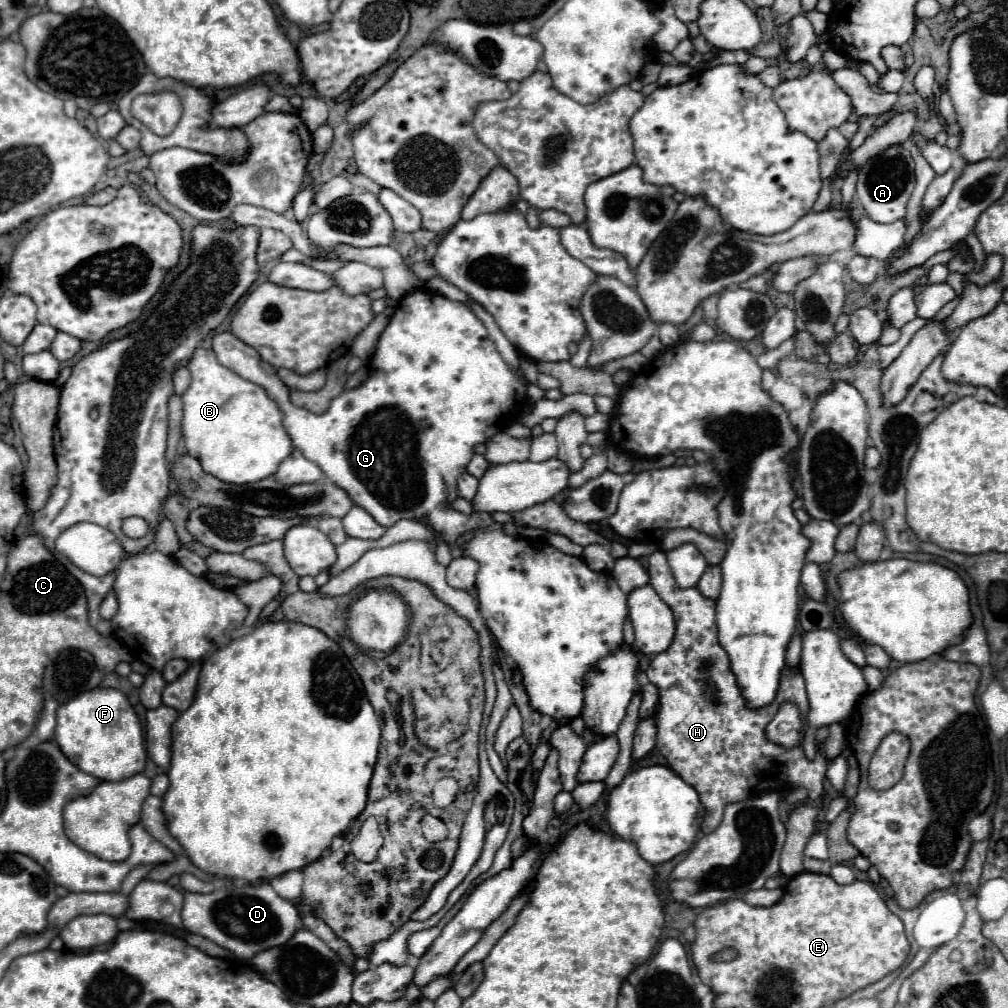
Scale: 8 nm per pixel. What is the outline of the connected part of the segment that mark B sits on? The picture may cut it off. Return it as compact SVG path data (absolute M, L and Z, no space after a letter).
M197 348L189 366L191 386L183 398L183 440L203 470L227 484L269 478L291 454L293 442L283 428L283 412L267 392L217 362L213 350Z

